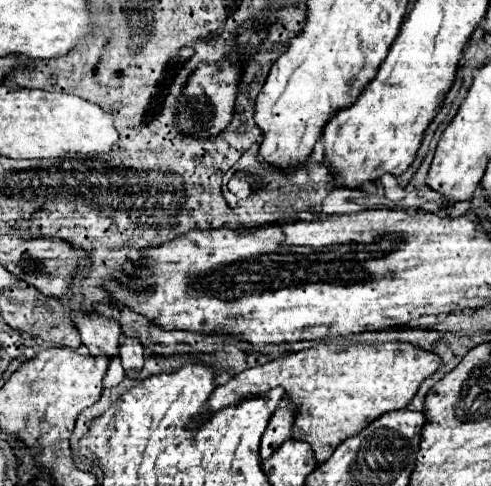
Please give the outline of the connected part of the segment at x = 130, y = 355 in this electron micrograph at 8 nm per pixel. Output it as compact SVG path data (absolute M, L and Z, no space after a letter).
M127 337L121 345L121 363L123 363L123 369L127 373L127 377L135 379L137 373L143 369L143 361L145 361L145 351L141 349L139 341Z

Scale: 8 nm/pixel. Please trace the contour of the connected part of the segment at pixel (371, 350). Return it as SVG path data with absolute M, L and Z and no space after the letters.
M317 343L307 351L279 357L231 377L209 395L209 401L197 421L205 421L209 413L235 405L239 399L255 397L255 393L267 393L271 387L283 387L285 399L295 407L291 439L309 443L313 447L315 461L321 465L333 455L339 441L357 435L389 411L405 409L419 385L437 371L439 363L441 359L435 353L427 353L407 343L349 347Z

